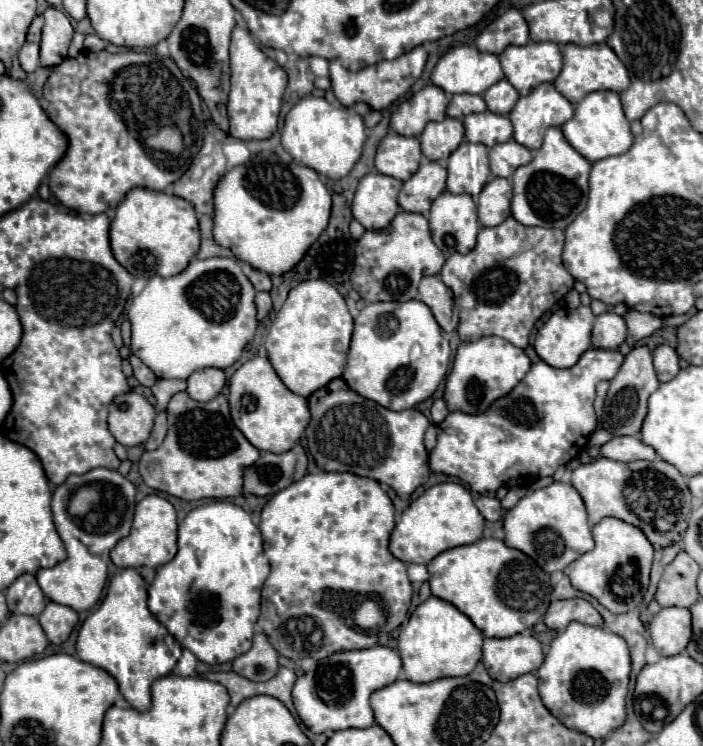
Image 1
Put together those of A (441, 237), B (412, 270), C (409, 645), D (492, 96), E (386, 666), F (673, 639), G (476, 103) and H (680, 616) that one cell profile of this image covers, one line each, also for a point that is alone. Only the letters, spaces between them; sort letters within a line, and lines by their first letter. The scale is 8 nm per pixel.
A
B
C
D
E
F H
G

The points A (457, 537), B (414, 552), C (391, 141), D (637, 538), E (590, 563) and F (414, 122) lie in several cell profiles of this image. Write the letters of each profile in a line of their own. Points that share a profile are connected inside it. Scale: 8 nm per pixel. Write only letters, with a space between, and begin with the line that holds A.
A B
C
D E
F

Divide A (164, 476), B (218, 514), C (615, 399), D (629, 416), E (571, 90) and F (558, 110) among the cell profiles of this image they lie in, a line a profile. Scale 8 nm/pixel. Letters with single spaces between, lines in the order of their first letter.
A
B
C D
E
F

